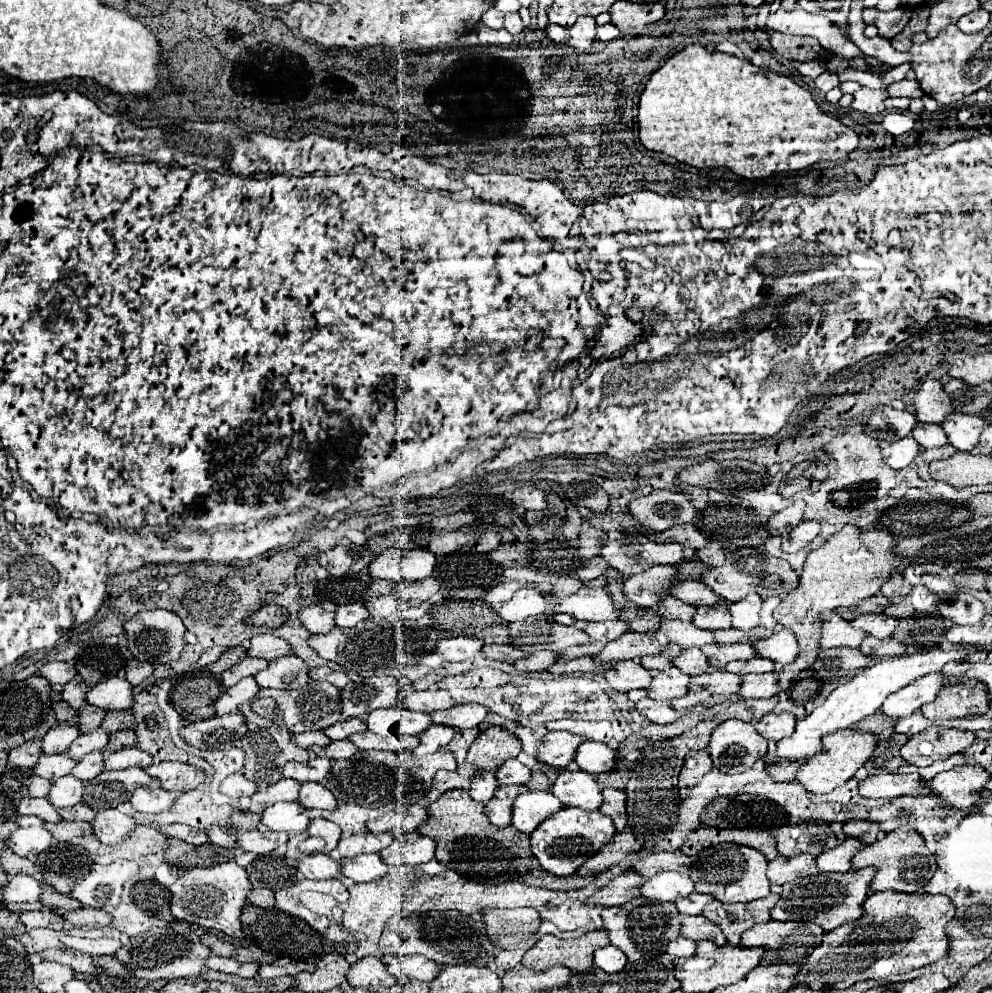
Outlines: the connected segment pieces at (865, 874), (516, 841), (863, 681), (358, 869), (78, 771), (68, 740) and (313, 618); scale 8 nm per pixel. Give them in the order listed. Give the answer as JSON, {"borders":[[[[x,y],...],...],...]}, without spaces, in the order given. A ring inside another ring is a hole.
{"borders":[[[[873,866],[861,868],[861,870],[851,870],[851,872],[829,872],[829,874],[813,874],[809,878],[799,878],[797,884],[783,884],[781,900],[777,906],[771,910],[773,920],[805,920],[805,922],[815,922],[819,924],[825,932],[835,930],[837,926],[845,922],[853,922],[861,918],[861,902],[865,902],[865,896],[869,896],[869,886],[873,880]]],[[[459,790],[459,798],[455,796],[455,792],[445,792],[437,802],[427,808],[427,814],[429,820],[419,828],[419,832],[435,838],[435,858],[449,870],[455,870],[457,874],[479,884],[509,882],[527,874],[533,862],[533,852],[529,850],[529,836],[521,834],[513,826],[493,826],[489,818],[485,818],[483,804],[473,802],[467,790]]],[[[953,646],[949,652],[941,650],[941,648],[933,648],[933,650],[927,650],[927,652],[919,652],[919,654],[911,654],[911,656],[899,656],[899,658],[893,658],[893,660],[881,660],[877,662],[875,666],[869,666],[869,668],[863,668],[857,676],[853,676],[851,680],[839,684],[829,696],[827,700],[815,708],[807,718],[799,720],[797,722],[797,730],[791,738],[783,738],[781,742],[777,742],[777,750],[773,754],[767,754],[763,758],[765,764],[773,764],[781,758],[787,758],[787,760],[805,760],[805,758],[811,758],[813,754],[819,754],[821,752],[821,738],[827,734],[827,732],[835,732],[839,728],[851,728],[855,726],[855,722],[861,722],[869,716],[873,716],[875,710],[879,710],[885,702],[885,698],[893,692],[897,692],[899,688],[907,686],[909,682],[929,674],[929,672],[941,672],[943,666],[951,660],[955,662],[961,662],[965,658],[967,650],[961,650],[959,646]]],[[[361,854],[341,860],[343,874],[355,882],[377,882],[387,876],[387,864],[379,854]]],[[[91,752],[87,756],[81,758],[81,762],[73,768],[73,776],[87,782],[87,780],[93,780],[95,776],[99,776],[101,772],[105,770],[105,758],[101,752]]],[[[77,726],[67,728],[51,728],[43,738],[43,754],[67,754],[69,746],[81,734]]],[[[319,604],[303,608],[301,610],[301,622],[303,626],[311,632],[311,634],[327,634],[329,630],[333,630],[333,612],[323,610]]]]}

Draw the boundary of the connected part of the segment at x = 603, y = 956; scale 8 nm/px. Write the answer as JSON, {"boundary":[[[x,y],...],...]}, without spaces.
{"boundary":[[[605,946],[595,952],[595,966],[605,970],[607,974],[621,972],[625,968],[625,964],[627,964],[625,954],[615,946]]]}

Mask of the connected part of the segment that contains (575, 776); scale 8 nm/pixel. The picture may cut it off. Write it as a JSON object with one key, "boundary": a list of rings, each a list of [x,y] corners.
{"boundary":[[[563,770],[551,792],[561,798],[565,806],[577,806],[583,810],[599,810],[603,802],[599,782],[593,774],[583,770]]]}

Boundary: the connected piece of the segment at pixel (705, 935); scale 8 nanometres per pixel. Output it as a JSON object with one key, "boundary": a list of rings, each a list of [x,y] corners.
{"boundary":[[[685,916],[681,922],[681,934],[685,938],[693,938],[695,942],[711,940],[717,946],[727,944],[727,938],[725,938],[725,934],[721,934],[721,928],[713,922],[709,922],[705,916]]]}

